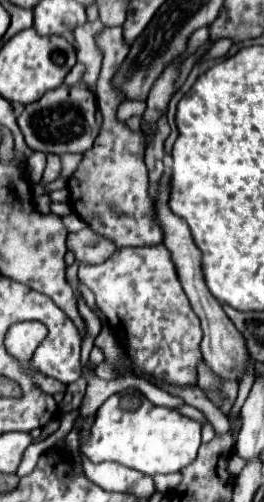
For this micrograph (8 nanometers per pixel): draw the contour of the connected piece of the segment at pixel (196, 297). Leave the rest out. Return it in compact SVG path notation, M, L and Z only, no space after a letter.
M164 172L162 178L160 178L160 182L158 182L156 220L158 220L158 224L160 224L162 230L164 230L164 246L168 248L168 252L170 252L170 256L172 256L172 262L174 262L174 266L176 266L180 284L182 284L186 296L188 296L188 300L190 300L190 304L192 304L196 316L200 318L202 332L204 332L204 340L202 340L204 362L206 362L218 376L240 382L240 378L242 378L242 368L244 368L244 362L246 362L246 356L248 356L244 338L242 338L242 334L236 330L236 326L230 322L230 318L228 318L226 312L222 310L220 302L210 294L210 290L208 290L208 286L206 286L206 282L204 282L204 276L202 276L202 252L196 248L186 220L182 220L182 218L178 218L178 216L174 216L174 214L170 212L168 200L170 200L170 174Z

